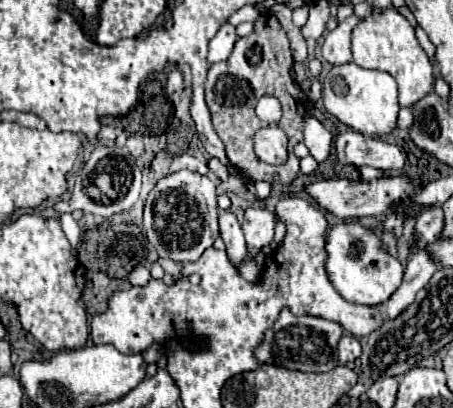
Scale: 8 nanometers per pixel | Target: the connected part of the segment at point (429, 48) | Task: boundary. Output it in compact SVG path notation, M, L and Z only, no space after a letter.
M416 27L416 39L420 41L420 45L422 45L422 49L426 51L426 53L430 53L428 57L430 57L430 61L436 65L436 59L434 59L434 45L430 43L430 39L428 39L428 35L420 29L420 27Z

